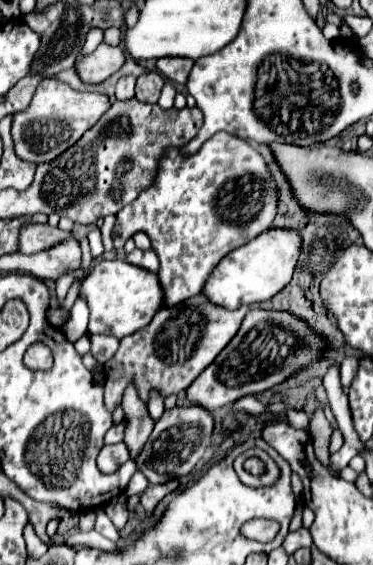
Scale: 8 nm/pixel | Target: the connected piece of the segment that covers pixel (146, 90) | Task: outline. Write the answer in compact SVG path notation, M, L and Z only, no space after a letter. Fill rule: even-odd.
M147 71L137 77L137 87L135 87L135 97L143 103L157 103L159 93L165 85L165 79L157 71Z

